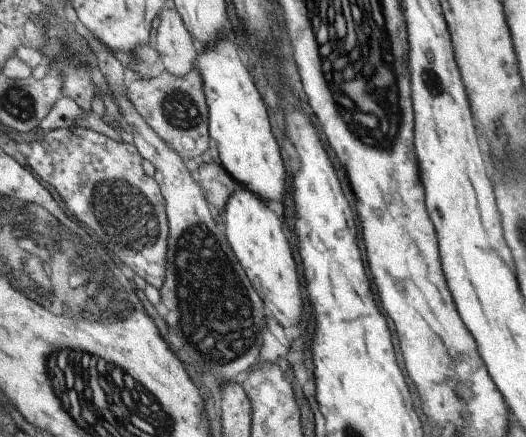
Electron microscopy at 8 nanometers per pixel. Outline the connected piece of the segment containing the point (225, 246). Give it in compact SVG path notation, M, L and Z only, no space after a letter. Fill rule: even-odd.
M94 37L85 40L95 57L96 70L108 83L113 93L113 102L119 115L130 126L134 148L142 160L148 161L155 170L153 179L157 182L165 205L167 216L167 251L165 277L159 288L159 298L168 310L163 317L167 326L176 328L176 336L182 342L182 350L198 366L206 366L214 376L219 388L220 383L236 381L239 373L250 368L258 357L262 346L263 302L252 290L250 281L232 252L225 233L219 227L212 209L205 202L200 187L194 180L194 173L185 167L183 160L168 148L166 143L146 124L146 121L133 108L126 94L126 68L114 57L113 52ZM192 324L196 334L194 342L188 342L188 326Z

